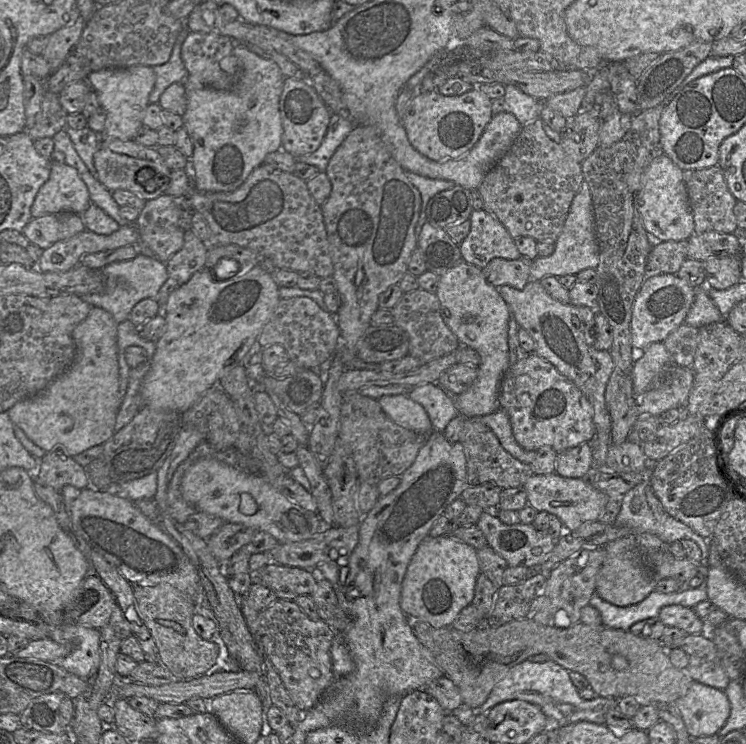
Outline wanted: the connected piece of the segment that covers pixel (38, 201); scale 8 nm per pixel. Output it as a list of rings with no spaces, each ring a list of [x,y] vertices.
[[[53,161],[48,180],[40,187],[31,207],[32,218],[54,213],[82,213],[90,205],[86,184],[77,170],[63,161]]]

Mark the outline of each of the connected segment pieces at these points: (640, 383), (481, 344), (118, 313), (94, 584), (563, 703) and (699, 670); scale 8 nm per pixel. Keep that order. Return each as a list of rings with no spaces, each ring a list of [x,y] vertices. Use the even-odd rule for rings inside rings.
[[[663,342],[648,345],[641,357],[634,361],[630,373],[634,395],[659,386],[669,378],[675,366]]]
[[[464,261],[439,276],[436,296],[440,302],[443,320],[457,337],[459,343],[476,350],[481,356],[481,363],[478,367],[478,376],[475,382],[466,392],[456,397],[454,400],[455,407],[459,415],[465,418],[481,417],[492,414],[500,409],[498,397],[501,381],[511,365],[508,348],[508,323],[512,317],[510,308],[501,297],[498,288],[492,286],[486,280],[482,273],[482,269]]]
[[[140,241],[134,245],[139,249],[139,254],[135,258],[116,261],[99,270],[104,277],[104,292],[81,297],[92,308],[102,308],[109,312],[117,324],[129,318],[131,310],[140,300],[145,298],[155,299],[161,287],[169,278],[166,263],[154,258],[153,252]]]
[[[90,572],[81,584],[78,596],[64,610],[63,621],[100,630],[108,623],[116,605],[103,581]]]
[[[526,659],[514,665],[494,686],[487,700],[475,711],[486,713],[493,706],[509,700],[524,700],[538,705],[550,723],[558,727],[579,721],[605,724],[607,712],[610,708],[616,707],[614,698],[597,695],[594,699],[586,700],[580,697],[569,676],[569,671],[551,659],[540,663]]]
[[[709,633],[687,634],[677,648],[688,655],[686,672],[693,681],[722,691],[727,688],[730,679]]]

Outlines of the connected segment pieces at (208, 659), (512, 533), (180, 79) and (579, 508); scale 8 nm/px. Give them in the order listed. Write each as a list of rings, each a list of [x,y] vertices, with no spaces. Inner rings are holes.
[[[167,583],[155,586],[134,585],[134,598],[138,614],[156,644],[158,662],[173,675],[188,680],[208,674],[219,666],[218,643],[204,640],[193,628],[195,606],[186,594]]]
[[[484,510],[476,524],[487,546],[499,554],[508,566],[537,569],[552,551],[555,540],[535,529],[533,524],[506,525],[492,510]]]
[[[186,26],[183,27],[177,36],[169,60],[164,64],[152,67],[156,80],[149,95],[150,103],[158,103],[161,94],[168,86],[173,83],[183,83],[187,77],[187,70],[181,59],[181,47],[189,32]]]
[[[556,473],[532,475],[522,487],[526,491],[529,506],[537,512],[545,511],[555,515],[567,531],[573,531],[585,522],[597,521],[609,501],[605,493],[586,479],[562,477]]]

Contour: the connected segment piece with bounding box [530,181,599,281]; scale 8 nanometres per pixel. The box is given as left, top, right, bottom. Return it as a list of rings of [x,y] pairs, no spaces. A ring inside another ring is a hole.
[[[584,181],[575,195],[561,234],[555,242],[554,252],[547,257],[537,257],[530,262],[530,281],[540,281],[544,277],[577,275],[585,269],[596,269],[599,263],[599,245],[595,231],[595,221],[591,192]]]

